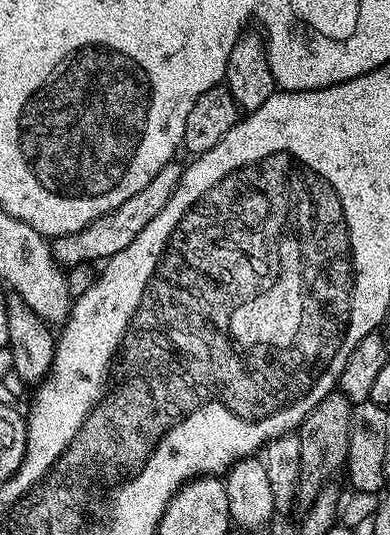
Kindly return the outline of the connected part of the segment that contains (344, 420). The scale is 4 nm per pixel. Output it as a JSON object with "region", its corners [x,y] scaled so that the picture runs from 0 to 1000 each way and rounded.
{"region":[[[859,727],[792,778],[772,789],[759,807],[767,817],[767,899],[762,901],[759,946],[787,951],[808,936],[808,929],[833,912],[836,903],[856,893],[864,879],[887,871],[895,856],[895,826],[905,807],[908,755],[895,751],[887,738]]]}

